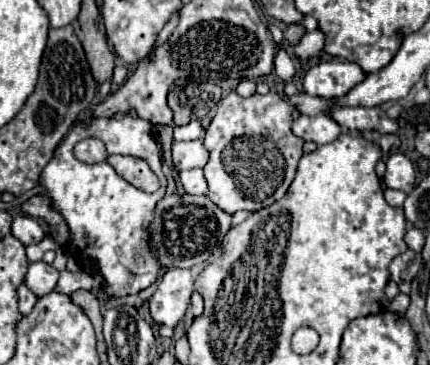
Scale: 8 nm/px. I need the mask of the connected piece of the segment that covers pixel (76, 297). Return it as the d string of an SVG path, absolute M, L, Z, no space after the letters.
M79 289L71 295L71 299L81 305L87 313L87 317L91 319L93 327L95 327L95 333L97 333L97 342L101 342L103 339L103 333L101 333L101 327L103 327L103 315L101 315L101 301L97 299L95 293L91 291L85 291L85 289Z

